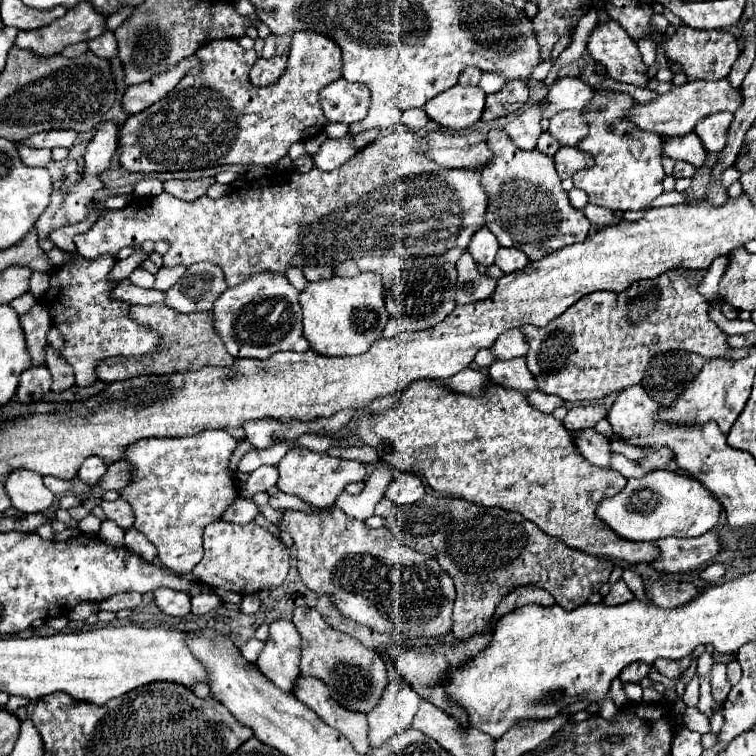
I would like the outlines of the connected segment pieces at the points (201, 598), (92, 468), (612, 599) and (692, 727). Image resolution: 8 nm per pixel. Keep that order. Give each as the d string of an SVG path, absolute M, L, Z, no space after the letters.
M209 593L191 595L191 613L193 615L205 615L219 605L223 605L223 601L217 595L209 595Z
M89 457L83 461L77 477L87 483L87 485L97 485L99 479L105 475L107 471L107 463L103 459L97 459L97 457Z
M617 581L617 583L611 587L609 595L603 599L603 603L607 603L607 605L621 605L621 603L627 603L627 601L631 601L631 599L633 599L633 593L631 593L629 587L625 585L625 581Z
M687 707L685 715L683 715L683 725L689 731L697 731L697 733L707 733L709 731L709 717L701 715L701 711L697 711L697 707Z

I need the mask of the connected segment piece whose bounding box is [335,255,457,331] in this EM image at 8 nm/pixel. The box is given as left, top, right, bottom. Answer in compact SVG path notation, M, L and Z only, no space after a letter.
M361 257L349 259L335 267L339 277L359 275L361 271L373 271L383 275L385 285L385 307L391 317L403 319L405 331L421 331L435 327L455 309L455 287L457 287L457 269L453 263L441 261L439 257Z

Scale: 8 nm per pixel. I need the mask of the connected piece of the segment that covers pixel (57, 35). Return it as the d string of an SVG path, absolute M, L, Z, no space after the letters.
M79 3L75 9L69 9L61 19L53 21L51 25L45 25L41 29L33 29L33 31L19 31L17 33L17 41L15 45L27 51L33 51L39 57L49 57L49 55L57 55L63 51L63 47L73 45L77 41L89 41L93 37L99 37L101 33L105 33L105 15L97 13L93 9L91 3Z

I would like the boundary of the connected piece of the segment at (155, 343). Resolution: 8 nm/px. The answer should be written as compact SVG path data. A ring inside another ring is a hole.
M111 195L105 199L103 207L89 205L89 215L77 223L77 225L65 225L59 229L53 229L49 233L49 239L55 243L57 249L73 255L73 261L63 263L61 267L55 267L51 271L49 289L39 297L39 303L47 307L53 325L59 329L59 333L65 339L63 357L69 365L75 369L75 381L79 387L89 387L95 381L99 381L95 369L101 359L107 357L139 357L147 353L155 353L161 349L163 339L159 331L153 331L151 327L145 327L141 323L135 323L129 317L131 303L113 299L111 291L117 287L115 281L109 281L109 273L115 265L115 257L103 255L99 259L85 259L75 251L73 237L79 233L87 233L107 211L115 211L121 207L127 207L133 201L133 195Z

